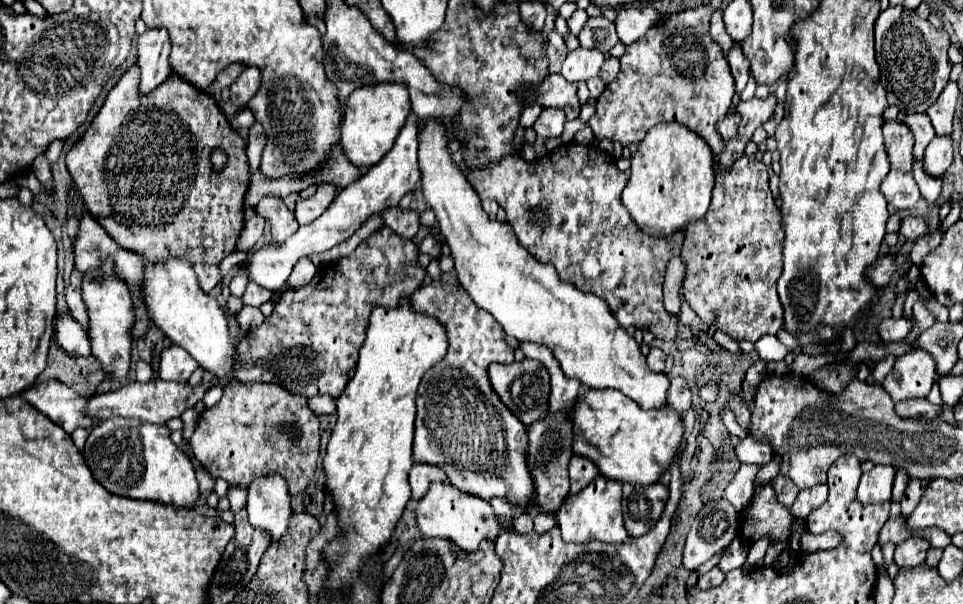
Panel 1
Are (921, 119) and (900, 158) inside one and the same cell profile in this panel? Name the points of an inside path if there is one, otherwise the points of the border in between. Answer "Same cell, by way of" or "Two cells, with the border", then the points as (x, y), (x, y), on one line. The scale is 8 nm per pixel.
Two cells, with the border (903, 119), (904, 123), (911, 129), (911, 132), (914, 135), (913, 155), (915, 161)

